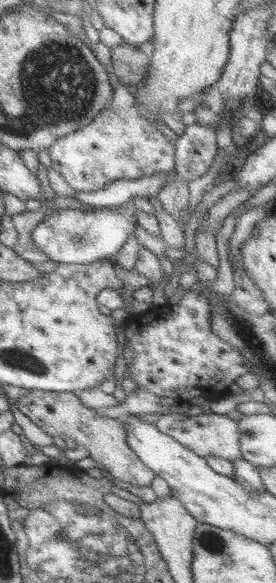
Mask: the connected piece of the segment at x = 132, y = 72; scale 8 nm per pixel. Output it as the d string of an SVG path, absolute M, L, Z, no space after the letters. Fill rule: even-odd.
M116 45L110 49L112 73L120 85L137 86L145 76L148 67L149 52L137 50L131 46Z

